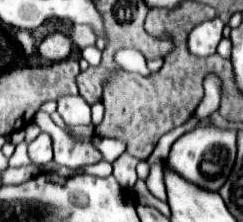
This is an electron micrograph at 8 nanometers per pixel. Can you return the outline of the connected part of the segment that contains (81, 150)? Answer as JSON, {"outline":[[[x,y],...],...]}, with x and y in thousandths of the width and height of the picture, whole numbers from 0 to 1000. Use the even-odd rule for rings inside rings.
{"outline":[[[160,495],[144,514],[144,559],[193,595],[218,622],[218,676],[226,676],[226,730],[276,757],[325,757],[358,739],[391,739],[416,721],[416,694],[374,640],[325,640],[300,613],[284,613],[267,586],[251,586],[193,505]]]}

